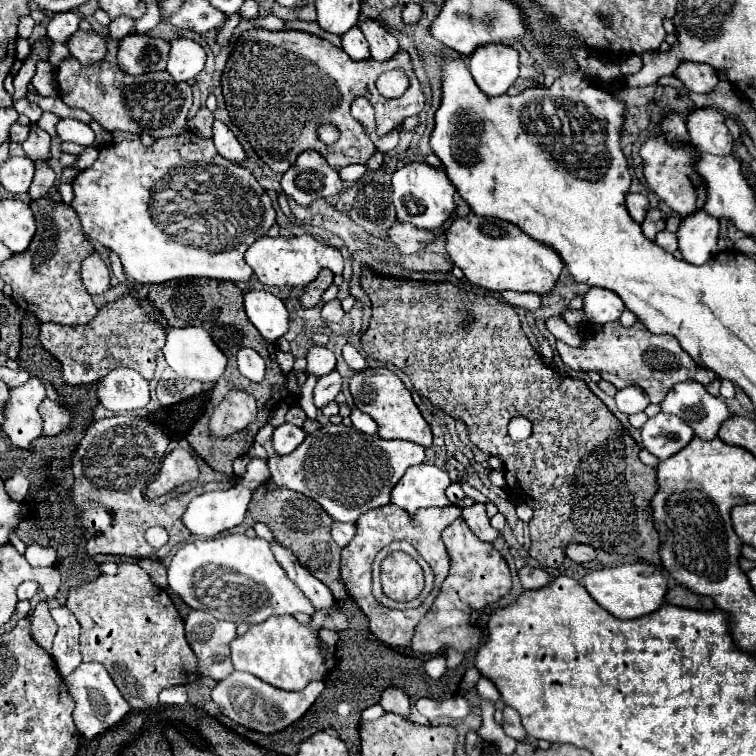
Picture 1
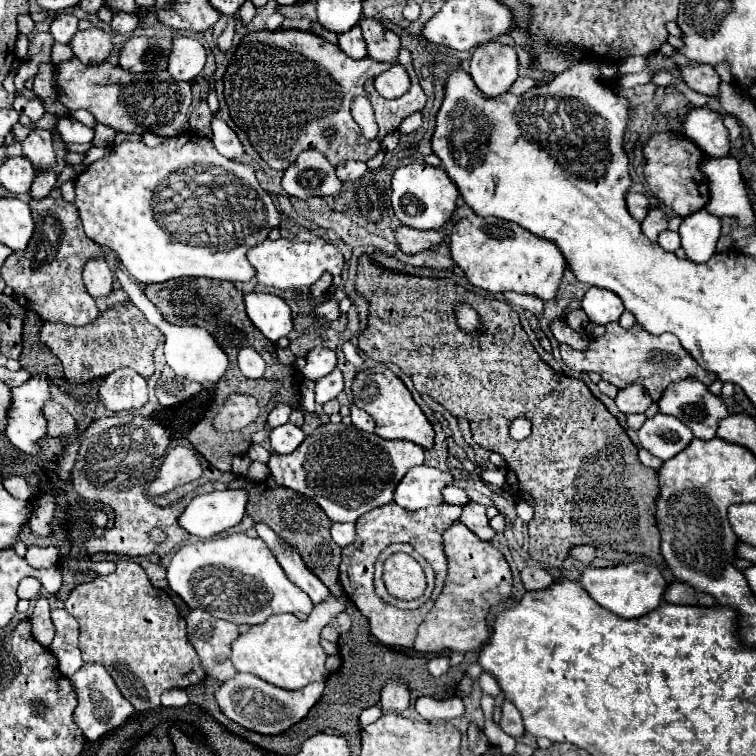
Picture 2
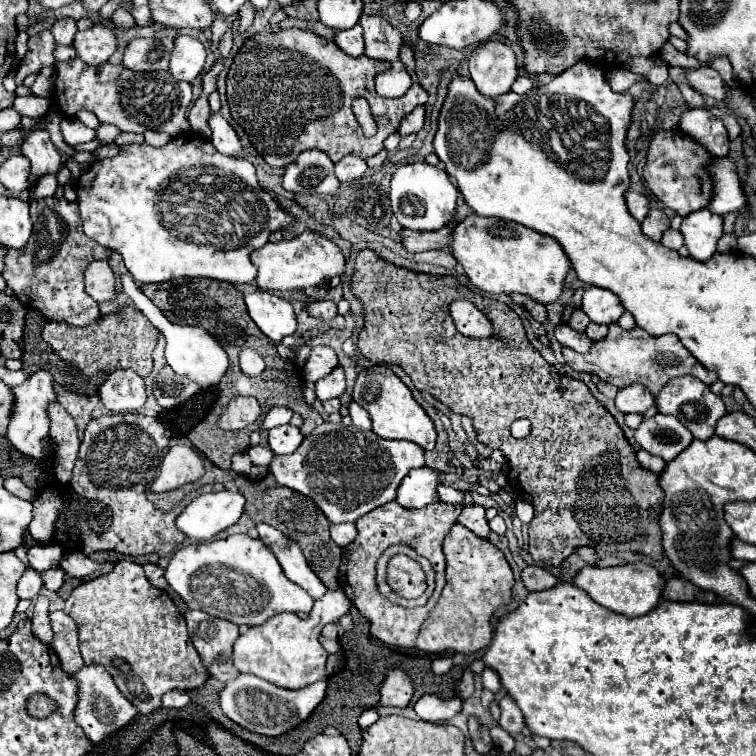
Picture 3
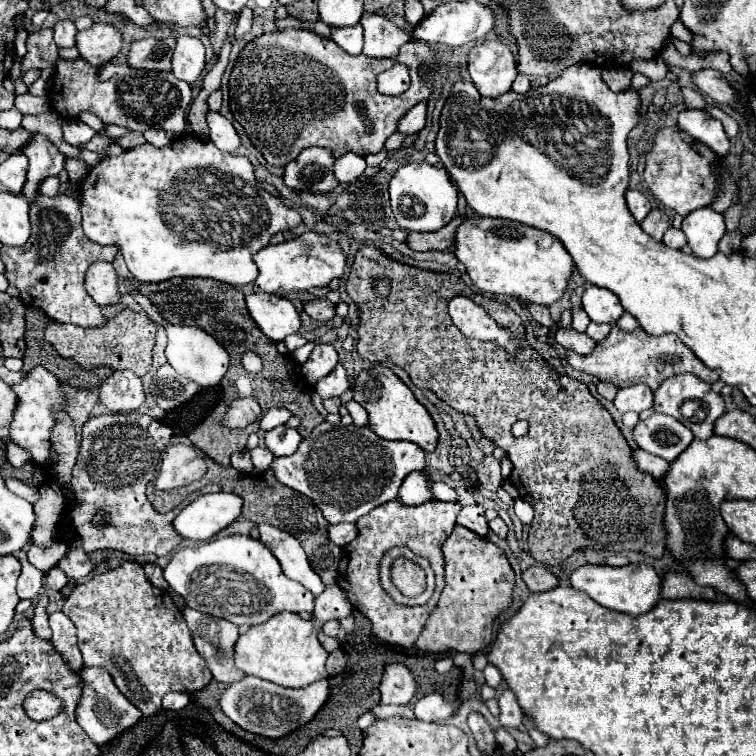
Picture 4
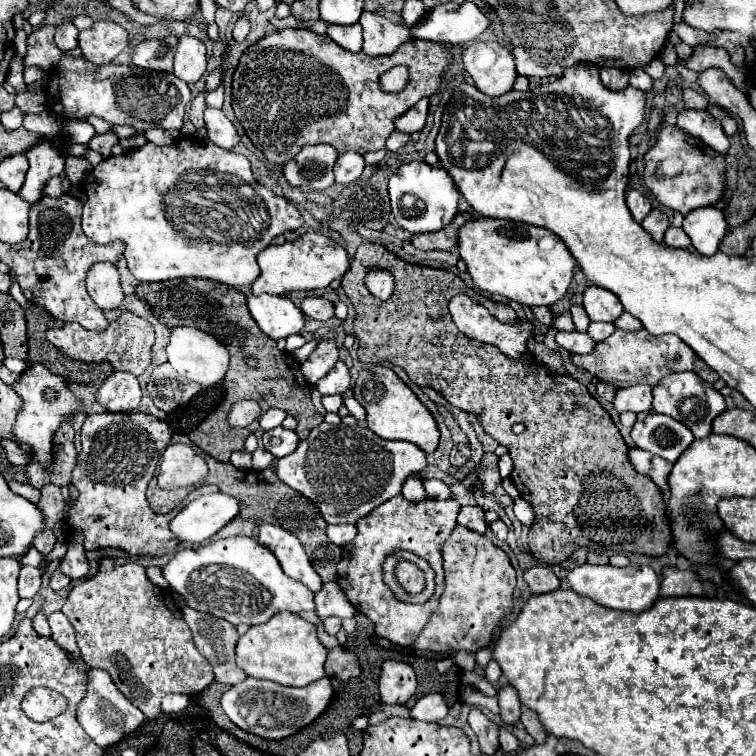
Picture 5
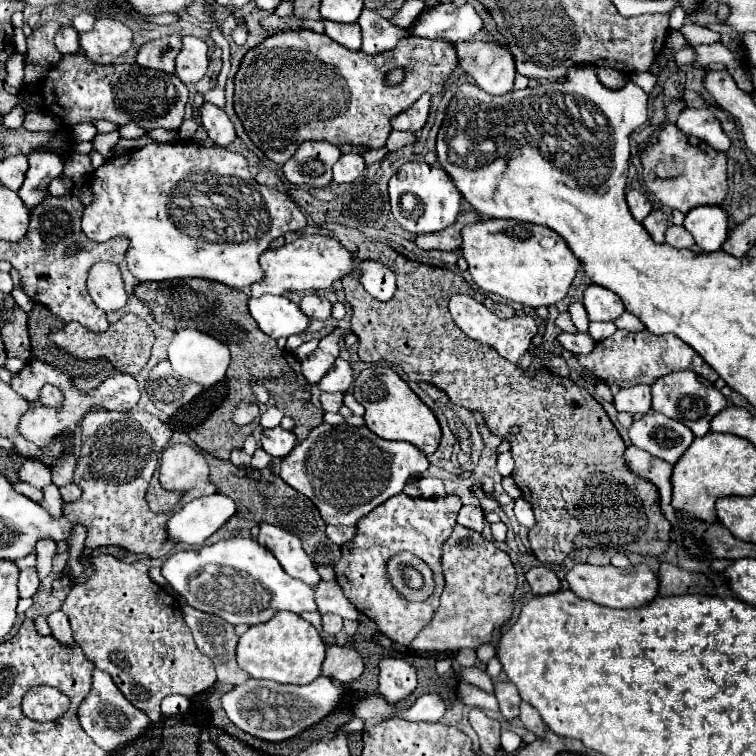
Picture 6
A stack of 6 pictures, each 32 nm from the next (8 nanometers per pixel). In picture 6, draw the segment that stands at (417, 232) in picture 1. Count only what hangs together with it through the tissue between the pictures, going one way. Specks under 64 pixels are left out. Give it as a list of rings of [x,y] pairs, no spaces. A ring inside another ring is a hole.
[[[462,212],[452,226],[432,234],[418,234],[414,242],[422,250],[456,250],[460,246],[460,228],[476,220],[480,220],[476,212]]]

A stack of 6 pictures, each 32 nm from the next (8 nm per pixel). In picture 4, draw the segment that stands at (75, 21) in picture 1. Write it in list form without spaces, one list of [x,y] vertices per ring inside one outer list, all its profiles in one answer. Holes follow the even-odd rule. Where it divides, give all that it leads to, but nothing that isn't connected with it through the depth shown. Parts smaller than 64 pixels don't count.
[[[60,20],[54,26],[54,40],[58,46],[74,46],[74,36],[76,36],[76,26],[72,20]]]

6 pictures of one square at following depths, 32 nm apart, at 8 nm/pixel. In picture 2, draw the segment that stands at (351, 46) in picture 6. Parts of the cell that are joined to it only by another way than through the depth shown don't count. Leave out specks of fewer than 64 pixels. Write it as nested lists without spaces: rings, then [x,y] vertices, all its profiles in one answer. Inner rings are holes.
[[[360,26],[344,32],[338,36],[338,46],[354,60],[360,60],[360,58],[366,58],[368,56],[368,50],[366,50],[366,42],[364,42],[364,36],[360,32]]]

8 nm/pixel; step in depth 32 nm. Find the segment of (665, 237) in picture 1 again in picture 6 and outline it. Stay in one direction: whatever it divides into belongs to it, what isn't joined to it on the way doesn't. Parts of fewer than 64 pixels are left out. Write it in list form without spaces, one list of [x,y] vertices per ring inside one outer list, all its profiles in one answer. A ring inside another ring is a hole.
[[[670,226],[666,230],[666,244],[672,248],[692,248],[692,236],[682,226]]]

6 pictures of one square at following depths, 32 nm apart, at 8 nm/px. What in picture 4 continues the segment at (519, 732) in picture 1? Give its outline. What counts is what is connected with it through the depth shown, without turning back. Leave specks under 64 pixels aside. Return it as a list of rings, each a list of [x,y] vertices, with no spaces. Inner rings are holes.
[[[504,690],[502,696],[498,698],[498,704],[500,704],[500,724],[506,728],[506,730],[518,730],[522,728],[522,708],[516,704],[516,698],[512,696],[510,690]]]

